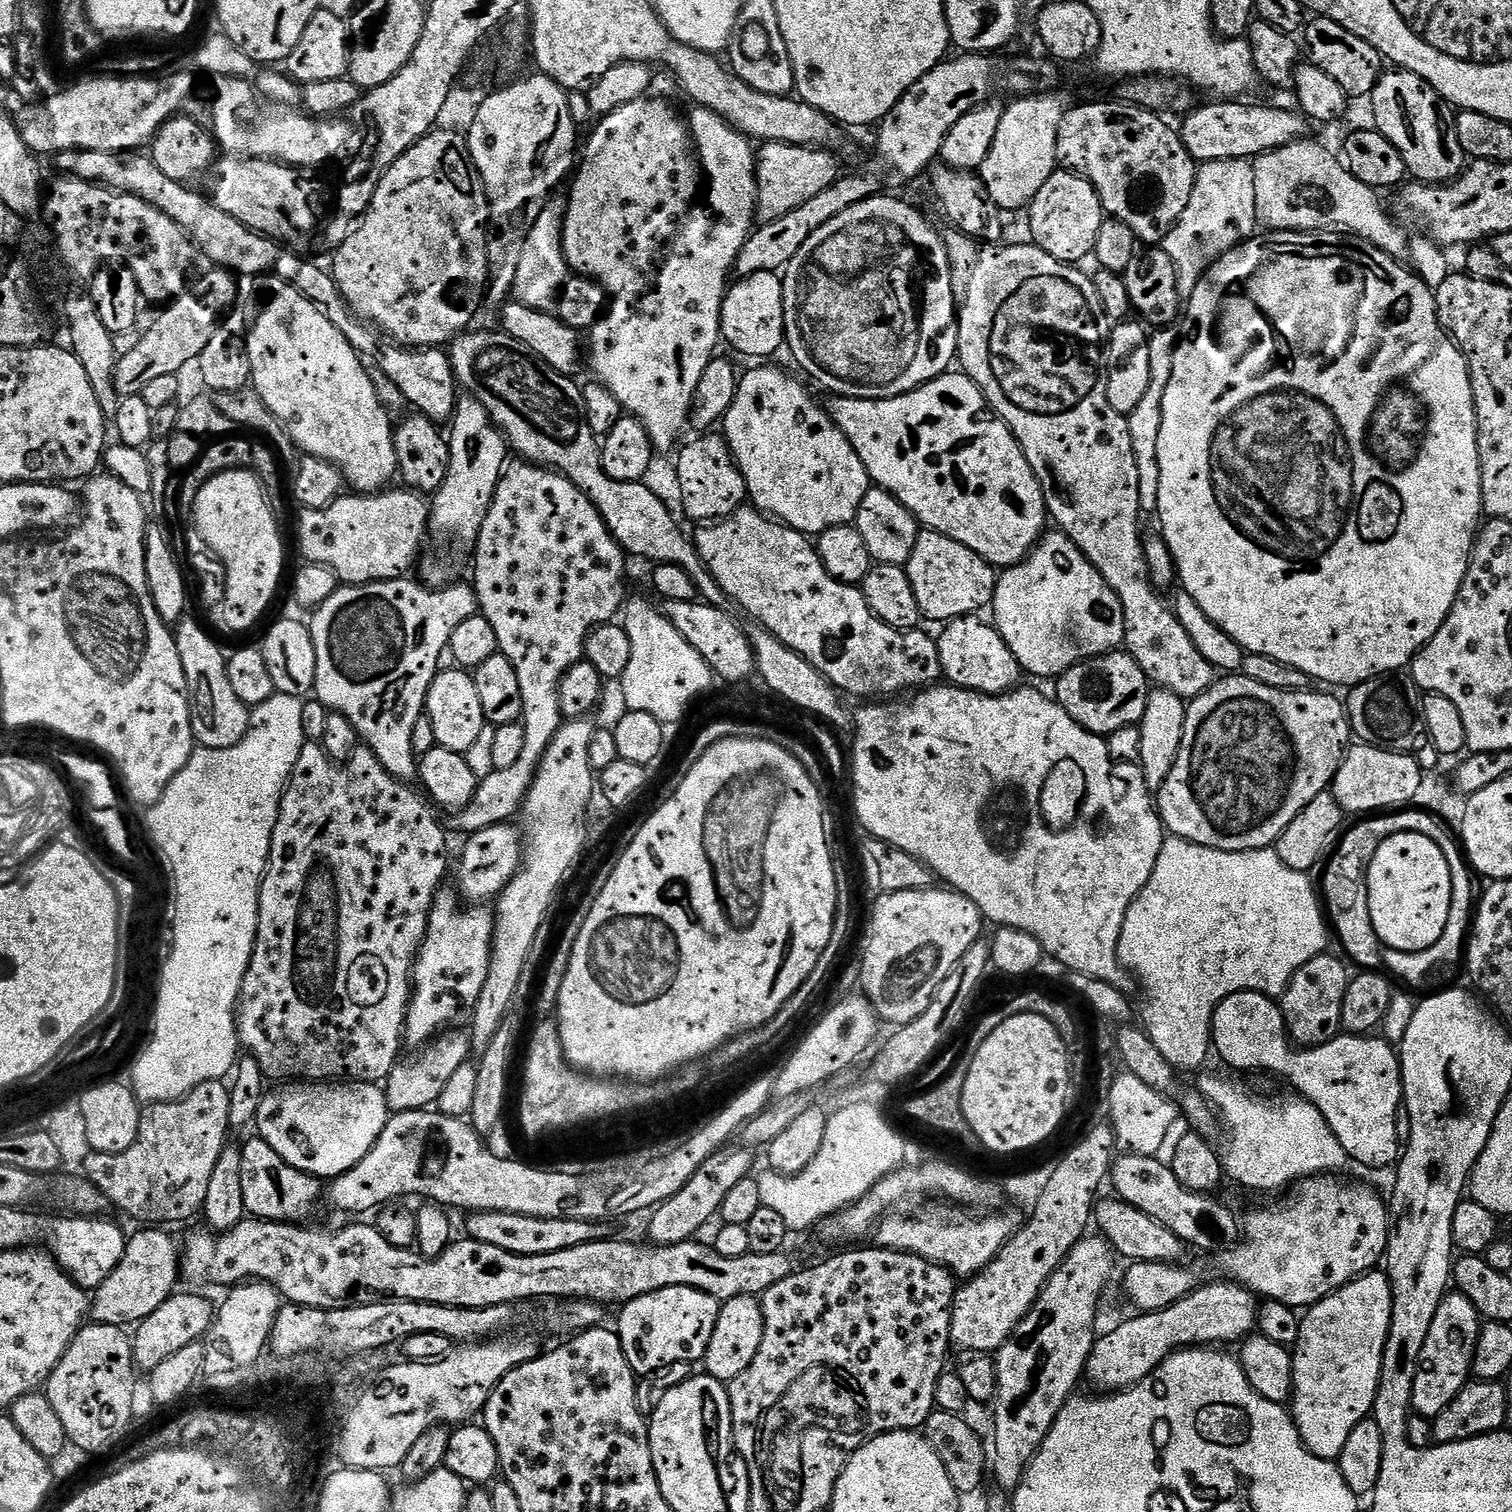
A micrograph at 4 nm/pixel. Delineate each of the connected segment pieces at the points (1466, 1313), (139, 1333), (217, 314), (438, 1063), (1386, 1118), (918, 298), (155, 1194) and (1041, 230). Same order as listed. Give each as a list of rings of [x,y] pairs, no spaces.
[[[1455,1290],[1444,1295],[1438,1314],[1434,1314],[1434,1322],[1430,1322],[1426,1343],[1418,1358],[1418,1370],[1410,1386],[1410,1408],[1415,1415],[1434,1418],[1442,1414],[1442,1410],[1446,1410],[1446,1406],[1450,1406],[1450,1402],[1454,1402],[1457,1394],[1469,1383],[1474,1346],[1478,1346],[1481,1327],[1480,1311],[1472,1305],[1470,1298]]]
[[[177,1291],[168,1297],[154,1314],[135,1325],[132,1341],[132,1356],[136,1360],[137,1369],[152,1373],[155,1368],[162,1366],[170,1354],[178,1354],[186,1346],[203,1341],[210,1331],[214,1319],[214,1304],[204,1296],[195,1296],[192,1292]]]
[[[219,266],[211,269],[200,281],[193,283],[177,300],[163,309],[164,312],[152,324],[145,336],[137,339],[136,345],[123,353],[116,361],[116,389],[121,398],[138,396],[153,378],[166,374],[183,373],[188,363],[199,361],[202,350],[221,327],[220,319],[232,308],[236,300],[236,280],[229,269]]]
[[[448,1030],[437,1035],[435,1040],[412,1054],[409,1060],[401,1059],[393,1068],[386,1081],[388,1107],[393,1113],[431,1109],[439,1101],[442,1089],[446,1086],[446,1082],[450,1082],[454,1070],[458,1070],[458,1066],[469,1063],[469,1033],[456,1031],[460,1030]]]
[[[1235,992],[1232,996],[1222,1001],[1216,1008],[1216,1016],[1212,1020],[1212,1044],[1214,1052],[1221,1056],[1226,1063],[1232,1068],[1241,1068],[1242,1071],[1248,1072],[1251,1068],[1261,1068],[1264,1072],[1277,1072],[1280,1076],[1285,1076],[1294,1087],[1297,1088],[1299,1095],[1307,1100],[1309,1104],[1313,1104],[1322,1114],[1322,1118],[1326,1118],[1326,1122],[1330,1126],[1330,1130],[1334,1134],[1334,1138],[1338,1138],[1338,1142],[1342,1142],[1342,1150],[1346,1150],[1349,1161],[1361,1164],[1364,1168],[1388,1168],[1399,1161],[1402,1155],[1402,1141],[1398,1136],[1398,1126],[1396,1125],[1396,1115],[1402,1109],[1402,1101],[1404,1098],[1404,1083],[1400,1077],[1400,1057],[1397,1049],[1391,1043],[1383,1038],[1377,1038],[1375,1035],[1353,1036],[1351,1034],[1341,1034],[1329,1044],[1319,1044],[1316,1048],[1297,1047],[1288,1035],[1288,1027],[1284,1021],[1284,1015],[1280,1009],[1279,1003],[1273,997],[1264,996],[1260,992]]]
[[[881,194],[871,196],[868,200],[858,202],[858,206],[850,206],[850,210],[842,210],[842,214],[838,214],[838,218],[830,218],[830,222],[826,222],[826,226],[822,226],[822,230],[814,230],[814,234],[810,234],[810,238],[806,238],[806,242],[802,242],[802,250],[798,250],[798,254],[794,254],[794,258],[788,263],[788,267],[783,269],[782,279],[784,281],[784,338],[786,341],[787,351],[792,351],[792,356],[821,384],[824,388],[829,388],[829,393],[838,396],[849,396],[850,398],[862,398],[863,400],[885,400],[886,398],[894,398],[901,396],[907,392],[913,392],[916,388],[921,388],[923,384],[928,384],[931,380],[945,375],[949,371],[948,368],[958,356],[958,345],[960,342],[960,333],[958,331],[958,305],[956,295],[952,289],[952,263],[948,257],[948,246],[943,235],[936,233],[936,228],[915,208],[912,204],[907,204],[904,200],[895,200],[889,194]]]
[[[224,1080],[202,1082],[189,1096],[170,1100],[166,1104],[150,1104],[141,1111],[138,1138],[130,1150],[122,1154],[102,1154],[89,1151],[84,1160],[83,1175],[104,1195],[105,1201],[120,1212],[133,1216],[144,1226],[172,1226],[191,1216],[201,1215],[206,1202],[206,1190],[210,1187],[210,1174],[218,1166],[218,1158],[229,1143],[228,1119],[230,1118],[229,1085]]]
[[[1058,170],[1038,190],[1038,194],[1027,205],[1028,224],[1032,227],[1031,239],[1035,247],[1053,256],[1061,264],[1079,265],[1093,255],[1098,242],[1100,227],[1104,225],[1106,213],[1100,204],[1100,195],[1090,181],[1075,176],[1072,172]]]

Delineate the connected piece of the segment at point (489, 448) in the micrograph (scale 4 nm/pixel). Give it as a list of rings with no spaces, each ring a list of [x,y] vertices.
[[[464,394],[457,399],[456,411],[450,421],[450,427],[452,427],[452,433],[449,431],[446,436],[450,454],[448,473],[442,486],[431,497],[428,530],[431,539],[436,539],[440,544],[472,550],[476,547],[476,539],[482,530],[482,522],[486,522],[486,514],[494,502],[494,494],[500,477],[503,476],[505,467],[509,463],[510,449],[508,441],[504,439],[504,435],[490,418],[486,406],[482,406],[482,402],[478,402],[473,396]]]

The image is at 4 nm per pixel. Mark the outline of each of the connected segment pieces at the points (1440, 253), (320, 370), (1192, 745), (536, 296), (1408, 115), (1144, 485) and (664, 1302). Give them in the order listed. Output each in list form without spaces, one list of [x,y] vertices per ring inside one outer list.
[[[1312,138],[1295,140],[1292,144],[1255,157],[1252,169],[1256,219],[1263,227],[1265,224],[1265,229],[1273,232],[1339,230],[1378,246],[1378,250],[1411,268],[1430,289],[1434,290],[1446,282],[1450,274],[1449,253],[1423,234],[1408,237],[1407,230],[1399,228],[1380,205],[1377,189],[1366,186],[1366,182],[1358,182],[1337,153],[1335,156],[1330,149],[1315,144]]]
[[[275,278],[265,279],[263,284],[264,305],[261,306],[260,313],[253,318],[248,332],[246,331],[248,357],[250,358],[250,370],[252,371],[251,387],[255,388],[256,392],[261,396],[262,402],[266,402],[266,406],[277,416],[287,432],[287,436],[292,439],[292,442],[296,444],[304,456],[322,458],[326,462],[333,464],[333,466],[340,469],[345,481],[351,487],[352,484],[356,487],[353,489],[357,493],[375,494],[387,489],[389,487],[388,479],[391,476],[395,477],[398,472],[396,467],[396,447],[394,446],[394,420],[384,409],[382,402],[378,402],[378,394],[374,390],[374,382],[370,378],[365,361],[360,353],[354,350],[354,346],[350,346],[350,342],[346,342],[346,338],[342,338],[341,332],[331,324],[330,318],[326,318],[326,314],[322,314],[322,310],[318,310],[318,306],[311,304],[293,284],[287,284],[285,280]]]
[[[1228,674],[1217,679],[1201,696],[1195,696],[1187,705],[1186,726],[1182,734],[1182,746],[1178,750],[1178,758],[1174,762],[1174,770],[1170,770],[1170,778],[1158,789],[1158,811],[1160,821],[1171,835],[1194,842],[1198,846],[1206,846],[1214,850],[1226,850],[1227,852],[1245,852],[1255,848],[1270,848],[1276,840],[1298,818],[1302,806],[1318,794],[1329,791],[1332,779],[1336,777],[1336,771],[1340,769],[1340,763],[1344,760],[1344,753],[1350,747],[1353,739],[1352,724],[1348,721],[1348,709],[1345,701],[1336,696],[1327,696],[1324,692],[1309,690],[1307,692],[1283,692],[1270,686],[1262,686],[1258,682],[1250,682],[1243,674]]]
[[[553,198],[542,210],[530,230],[530,238],[522,250],[522,262],[518,262],[518,278],[514,296],[517,301],[537,310],[555,309],[570,275],[570,269],[564,257],[564,213],[566,204],[563,199]]]
[[[1388,71],[1381,75],[1370,97],[1376,131],[1398,146],[1413,181],[1431,186],[1455,180],[1466,167],[1466,157],[1458,142],[1453,109],[1418,74]]]
[[[1169,326],[1156,330],[1148,337],[1150,346],[1150,386],[1146,386],[1146,395],[1142,402],[1134,408],[1128,418],[1130,442],[1134,446],[1134,458],[1138,462],[1138,494],[1140,495],[1140,511],[1144,514],[1155,513],[1158,506],[1158,433],[1162,430],[1162,398],[1166,394],[1166,386],[1170,386],[1170,374],[1174,374],[1174,354],[1178,343],[1178,332]]]
[[[686,1286],[663,1288],[627,1301],[619,1309],[618,1335],[632,1371],[644,1378],[659,1368],[672,1368],[691,1360],[703,1361],[710,1346],[710,1334],[714,1334],[718,1322],[720,1305],[721,1301],[710,1294]]]

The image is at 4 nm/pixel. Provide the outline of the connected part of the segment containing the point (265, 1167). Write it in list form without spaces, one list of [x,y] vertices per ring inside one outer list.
[[[253,1138],[242,1144],[242,1202],[245,1213],[257,1220],[304,1222],[312,1203],[321,1199],[322,1184],[309,1172],[298,1170],[281,1158],[265,1140]]]

